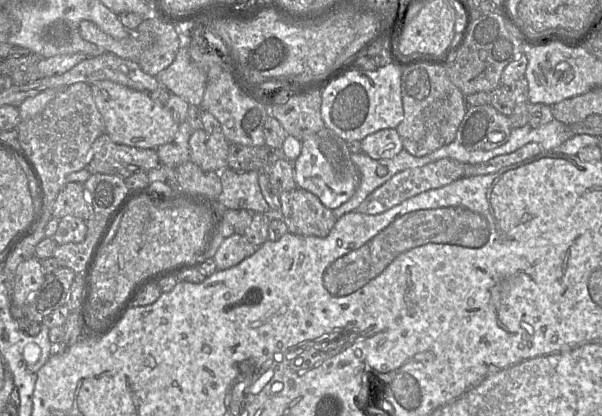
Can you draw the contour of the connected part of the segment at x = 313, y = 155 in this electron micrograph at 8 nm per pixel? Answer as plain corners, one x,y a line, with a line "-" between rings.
327,127
301,140
301,153
293,161
293,169
297,187
316,195
330,210
347,202
360,182
360,172
351,159
347,142

